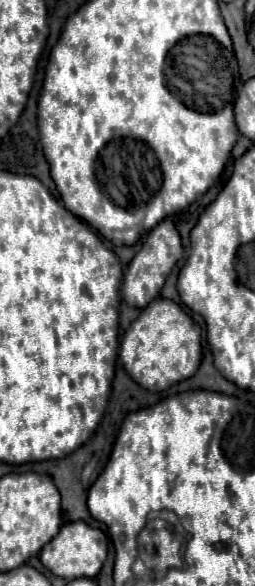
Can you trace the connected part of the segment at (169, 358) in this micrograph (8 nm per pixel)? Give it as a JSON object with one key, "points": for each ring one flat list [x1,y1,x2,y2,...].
{"points":[[155,298,141,316,125,332,121,344,121,362,127,374,145,390,161,392,171,384,191,378,201,364,201,330,189,314,185,314,175,302]]}

